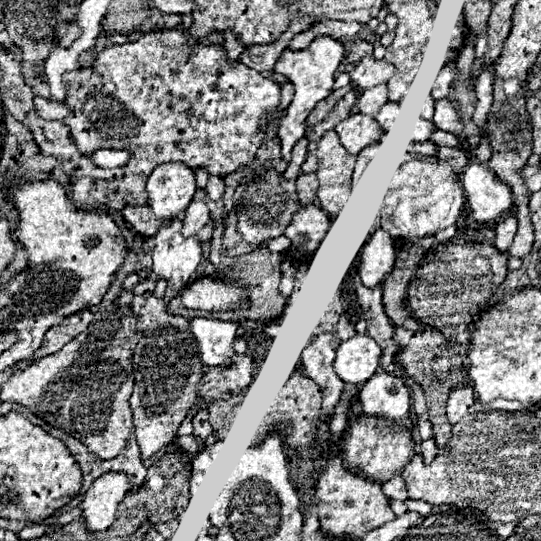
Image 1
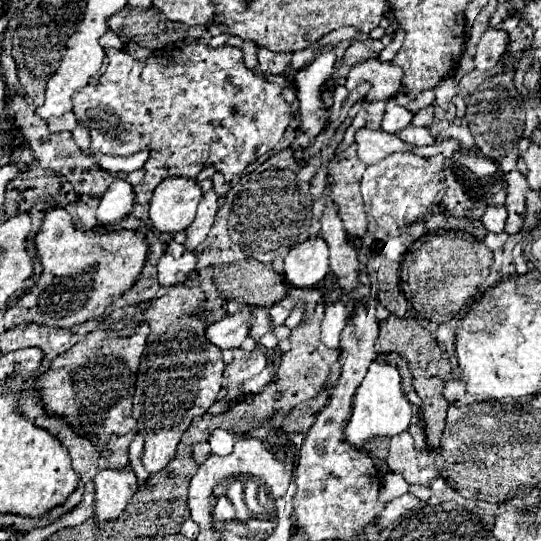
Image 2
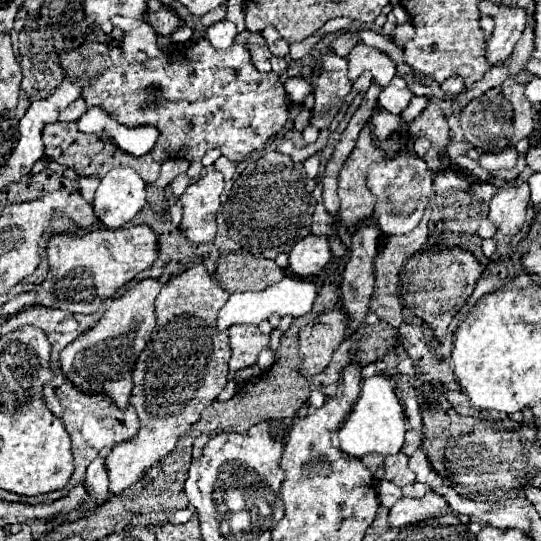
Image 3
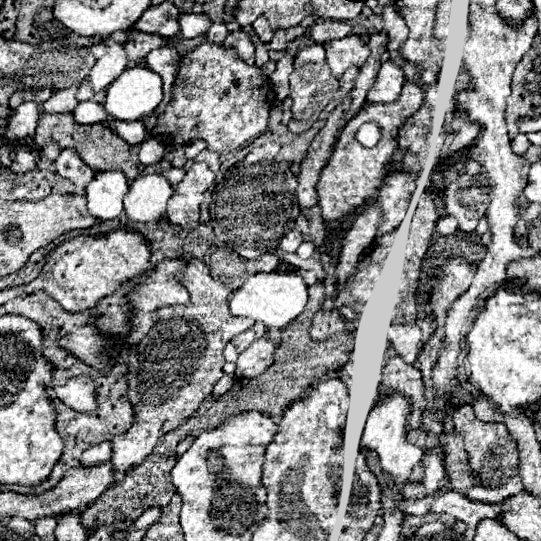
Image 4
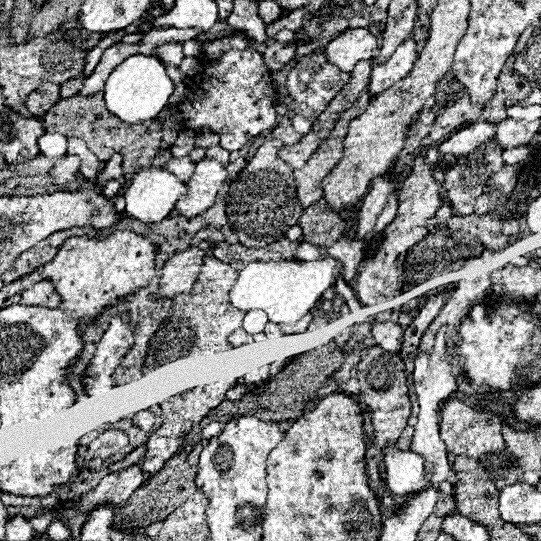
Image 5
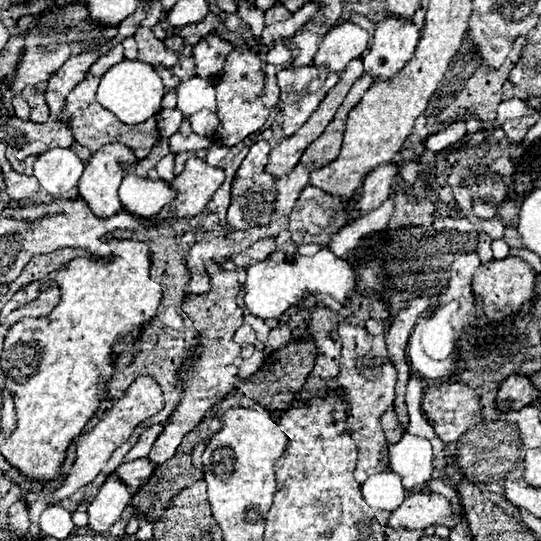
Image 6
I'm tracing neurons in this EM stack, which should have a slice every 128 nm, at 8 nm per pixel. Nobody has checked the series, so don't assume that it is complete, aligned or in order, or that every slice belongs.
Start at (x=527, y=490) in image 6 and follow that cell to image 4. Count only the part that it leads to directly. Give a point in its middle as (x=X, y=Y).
(x=454, y=504)

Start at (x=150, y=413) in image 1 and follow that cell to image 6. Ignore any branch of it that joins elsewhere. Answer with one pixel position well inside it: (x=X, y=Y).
(x=213, y=318)

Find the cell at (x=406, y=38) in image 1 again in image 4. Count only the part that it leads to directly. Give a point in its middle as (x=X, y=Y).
(x=490, y=57)

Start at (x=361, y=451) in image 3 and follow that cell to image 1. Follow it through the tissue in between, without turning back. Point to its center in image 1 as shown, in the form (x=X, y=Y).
(x=384, y=396)

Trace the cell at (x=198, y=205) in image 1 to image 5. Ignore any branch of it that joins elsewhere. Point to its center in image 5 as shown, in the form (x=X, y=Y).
(x=208, y=177)

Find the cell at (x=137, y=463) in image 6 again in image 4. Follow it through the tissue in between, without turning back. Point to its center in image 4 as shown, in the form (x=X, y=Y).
(x=82, y=486)

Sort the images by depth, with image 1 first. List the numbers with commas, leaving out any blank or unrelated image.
1, 2, 3, 4, 5, 6

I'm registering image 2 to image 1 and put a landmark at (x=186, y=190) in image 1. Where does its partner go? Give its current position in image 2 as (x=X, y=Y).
(x=192, y=202)

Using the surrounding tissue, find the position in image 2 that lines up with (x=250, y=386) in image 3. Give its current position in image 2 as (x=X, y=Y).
(x=247, y=394)

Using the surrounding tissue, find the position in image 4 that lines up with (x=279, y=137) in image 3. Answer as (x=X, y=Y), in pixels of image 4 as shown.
(x=266, y=135)

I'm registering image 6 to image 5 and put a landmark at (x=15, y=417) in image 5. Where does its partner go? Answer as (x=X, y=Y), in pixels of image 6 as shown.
(x=28, y=436)

